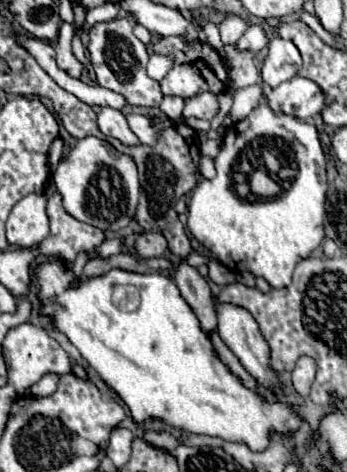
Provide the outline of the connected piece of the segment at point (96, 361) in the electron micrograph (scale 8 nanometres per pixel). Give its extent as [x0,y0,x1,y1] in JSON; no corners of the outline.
[33,259,303,451]

